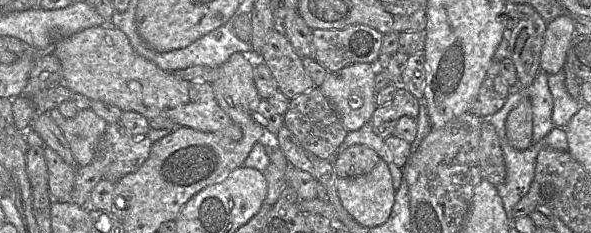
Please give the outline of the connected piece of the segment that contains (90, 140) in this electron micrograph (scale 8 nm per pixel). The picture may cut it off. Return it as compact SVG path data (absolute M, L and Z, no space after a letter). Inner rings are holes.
M91 108L79 110L74 118L65 118L58 110L52 109L49 116L59 126L67 140L78 167L92 163L96 145L106 130L107 123Z

